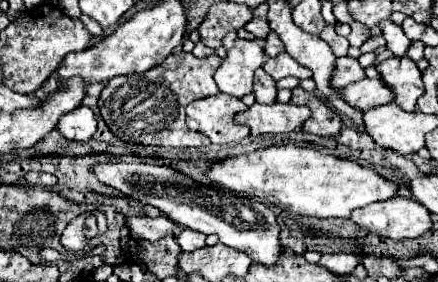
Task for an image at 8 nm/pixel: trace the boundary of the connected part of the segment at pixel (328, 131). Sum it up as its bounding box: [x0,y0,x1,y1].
[292,87,342,137]

